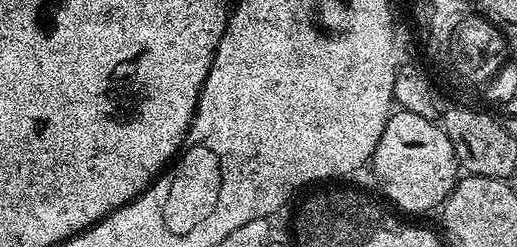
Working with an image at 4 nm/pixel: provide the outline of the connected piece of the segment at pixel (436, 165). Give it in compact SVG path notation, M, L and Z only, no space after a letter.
M401 111L391 112L386 121L372 158L373 165L387 199L410 213L437 210L454 190L460 173L460 166L454 160L452 143L446 132L433 121Z

